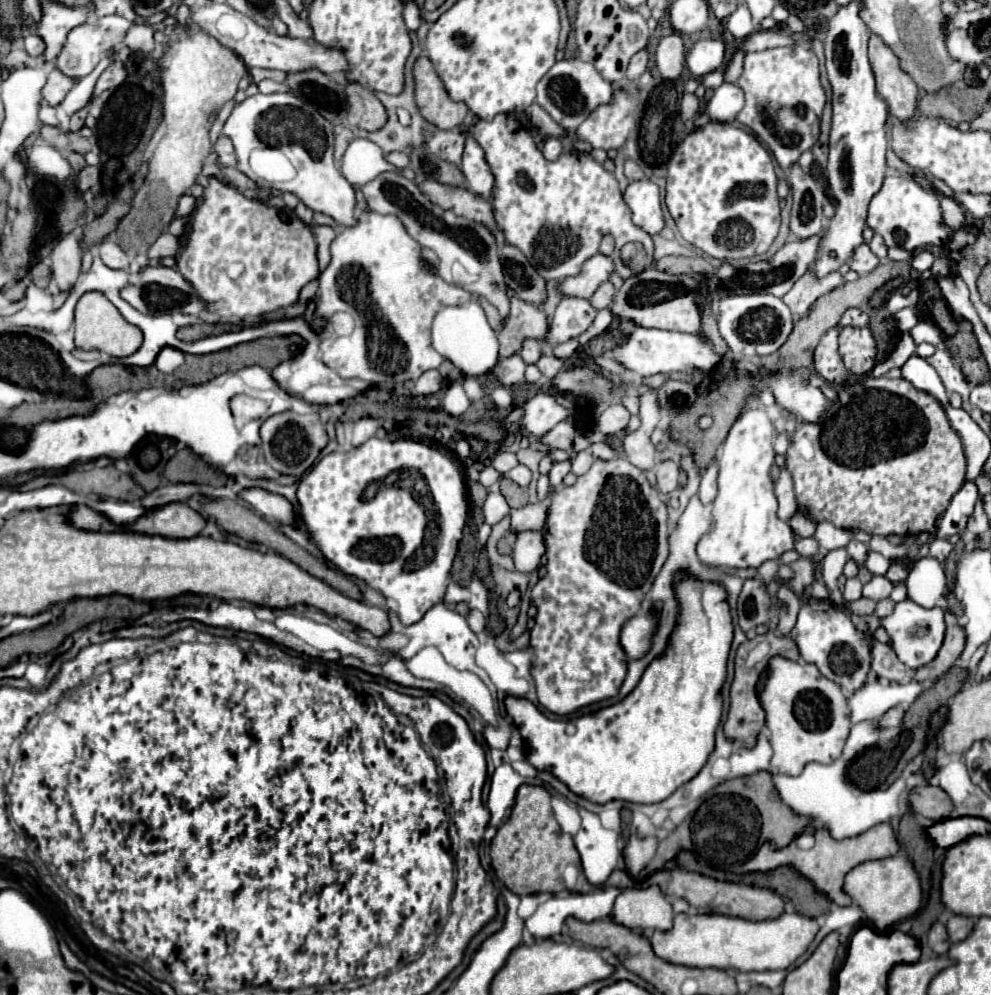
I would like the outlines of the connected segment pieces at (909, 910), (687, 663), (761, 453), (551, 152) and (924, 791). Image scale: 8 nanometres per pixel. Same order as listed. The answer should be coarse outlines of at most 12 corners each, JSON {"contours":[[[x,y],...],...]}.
{"contours":[[[903,854],[863,862],[843,890],[879,930],[919,910],[919,874]],[[691,574],[627,698],[549,720],[505,698],[529,762],[595,804],[663,802],[715,748],[733,642]],[[741,410],[717,450],[701,562],[759,568],[793,550],[777,518],[773,422]],[[547,138],[543,144],[543,156],[557,160],[563,152],[559,138]],[[941,788],[909,794],[909,810],[935,822],[951,816],[953,802]]]}

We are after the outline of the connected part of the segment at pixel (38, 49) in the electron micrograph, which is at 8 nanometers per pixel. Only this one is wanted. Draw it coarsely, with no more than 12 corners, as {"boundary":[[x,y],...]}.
{"boundary":[[37,34],[25,38],[25,50],[31,56],[41,56],[45,44]]}

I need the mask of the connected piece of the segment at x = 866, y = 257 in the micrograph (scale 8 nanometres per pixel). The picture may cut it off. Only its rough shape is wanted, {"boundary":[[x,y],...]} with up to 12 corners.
{"boundary":[[865,242],[853,250],[849,268],[857,274],[869,274],[879,258]]}

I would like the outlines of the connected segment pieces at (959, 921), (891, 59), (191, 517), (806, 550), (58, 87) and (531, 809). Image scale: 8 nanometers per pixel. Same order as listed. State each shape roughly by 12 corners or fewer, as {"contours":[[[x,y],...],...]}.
{"contours":[[[967,916],[947,920],[949,940],[965,940],[973,932],[975,920]],[[871,34],[869,62],[891,116],[909,122],[919,90],[897,56]],[[183,502],[147,510],[131,532],[193,538],[205,518]],[[801,538],[795,544],[795,550],[803,558],[817,558],[819,544],[817,540]],[[53,68],[43,88],[43,98],[51,106],[67,96],[73,78]],[[543,786],[517,790],[491,840],[497,878],[517,896],[565,890],[579,866]]]}

